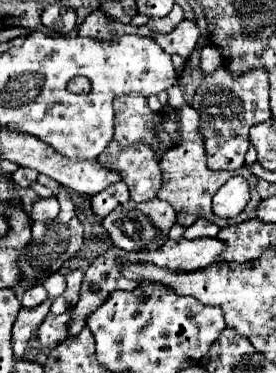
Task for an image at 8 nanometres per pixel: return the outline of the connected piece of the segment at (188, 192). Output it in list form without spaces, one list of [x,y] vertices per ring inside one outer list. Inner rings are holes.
[[[183,106],[181,112],[179,112],[179,130],[181,130],[181,142],[167,150],[167,154],[163,154],[161,158],[161,174],[163,174],[163,184],[161,184],[161,190],[157,194],[157,198],[163,198],[165,202],[169,202],[175,212],[177,212],[177,222],[185,228],[189,228],[191,224],[195,224],[195,220],[203,218],[203,220],[209,220],[213,224],[217,224],[219,228],[225,228],[225,226],[231,226],[231,224],[239,224],[239,222],[247,222],[247,220],[253,220],[255,218],[255,206],[259,206],[259,194],[255,190],[257,186],[257,178],[249,172],[247,166],[235,170],[235,172],[213,172],[207,168],[207,162],[205,162],[205,148],[203,148],[203,140],[201,140],[201,134],[199,134],[199,114],[197,110],[193,110],[191,106]],[[231,176],[243,176],[247,178],[249,186],[251,186],[251,202],[247,204],[247,208],[235,216],[235,218],[217,218],[211,210],[211,198],[213,194],[231,178]]]

